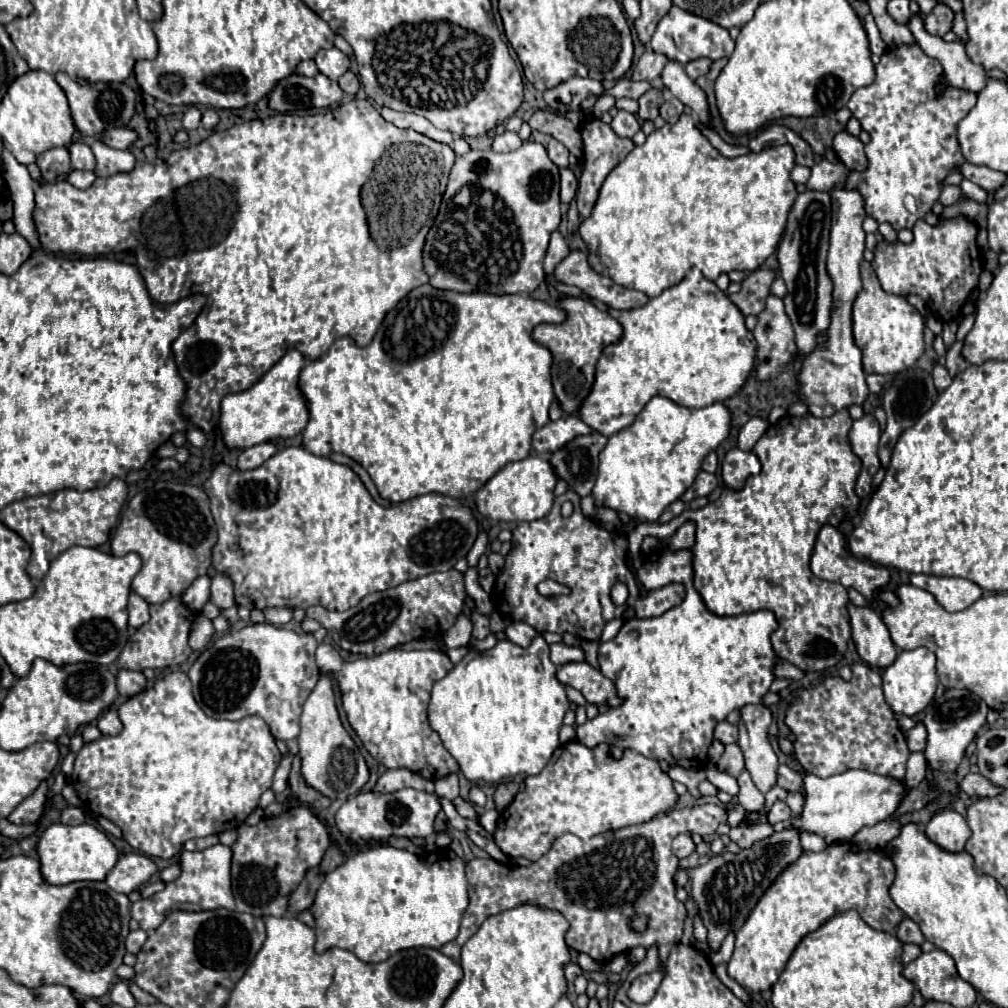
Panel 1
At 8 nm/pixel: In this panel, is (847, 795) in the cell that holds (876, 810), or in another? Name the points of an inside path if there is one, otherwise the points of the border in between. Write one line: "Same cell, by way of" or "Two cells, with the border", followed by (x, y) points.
Same cell, by way of (860, 808)

